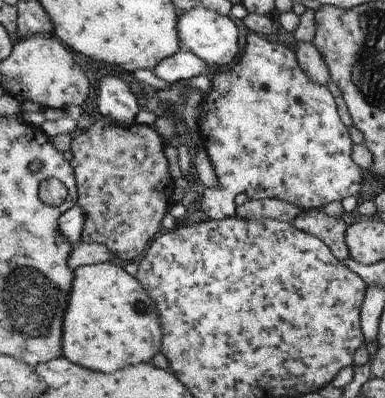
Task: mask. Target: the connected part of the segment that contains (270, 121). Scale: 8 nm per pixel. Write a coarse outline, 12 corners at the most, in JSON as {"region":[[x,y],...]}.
{"region":[[246,35],[197,129],[233,199],[323,209],[363,169],[332,92]]}

